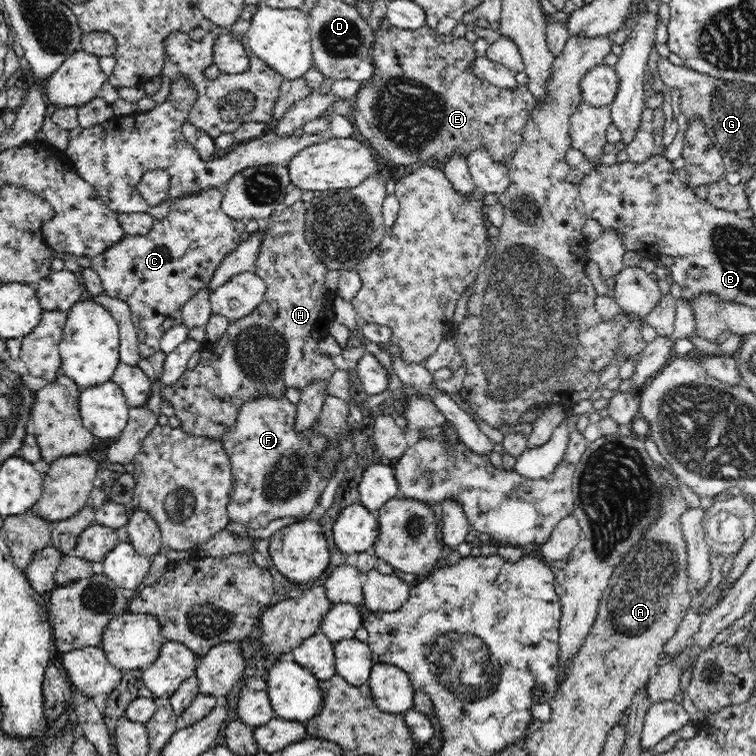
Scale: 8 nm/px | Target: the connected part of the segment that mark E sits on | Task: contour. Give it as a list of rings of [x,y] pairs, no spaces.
[[[382,17],[379,22],[380,27],[376,27],[373,30],[375,43],[372,44],[372,50],[370,50],[370,58],[372,58],[372,65],[374,65],[374,72],[370,75],[369,79],[362,81],[359,85],[356,93],[352,96],[353,106],[353,122],[352,126],[355,126],[356,132],[360,134],[360,139],[370,146],[372,153],[378,158],[378,162],[382,165],[388,164],[394,167],[399,166],[412,166],[412,164],[418,164],[418,166],[436,166],[438,168],[444,168],[452,158],[461,155],[461,158],[468,158],[470,152],[474,150],[485,150],[491,161],[498,166],[508,167],[512,161],[512,158],[516,156],[516,152],[520,150],[522,142],[524,142],[524,126],[526,122],[530,120],[532,116],[532,110],[536,105],[535,98],[530,94],[527,87],[522,84],[518,86],[518,90],[513,92],[498,88],[498,86],[490,84],[484,77],[476,75],[473,69],[475,68],[475,61],[478,59],[476,54],[476,48],[473,43],[472,34],[463,36],[456,35],[443,35],[432,27],[424,24],[417,29],[399,29],[398,27],[391,26],[387,17]]]

